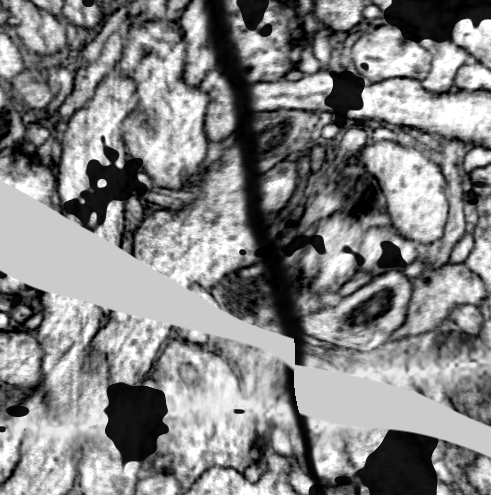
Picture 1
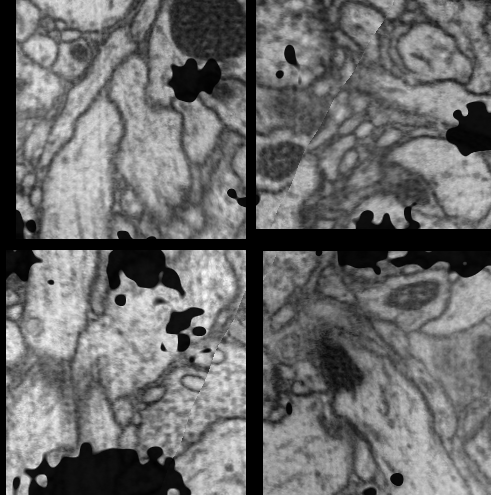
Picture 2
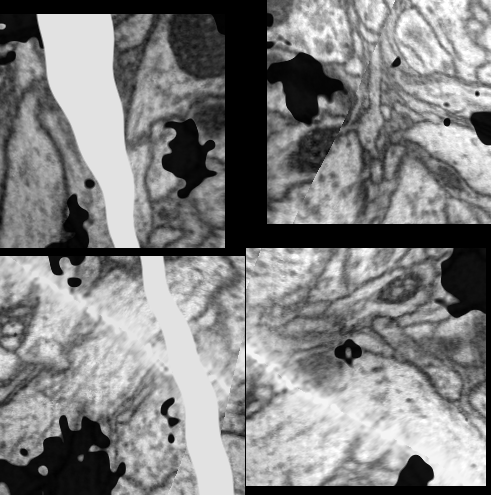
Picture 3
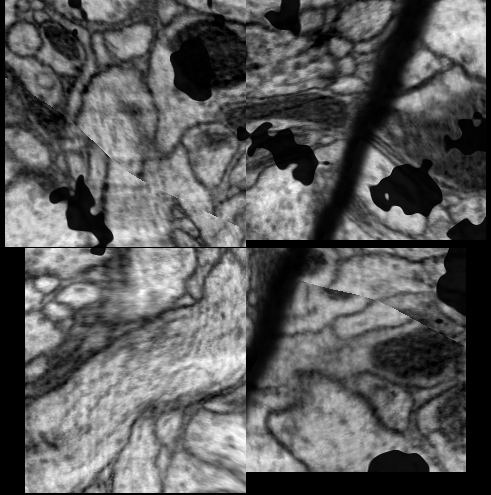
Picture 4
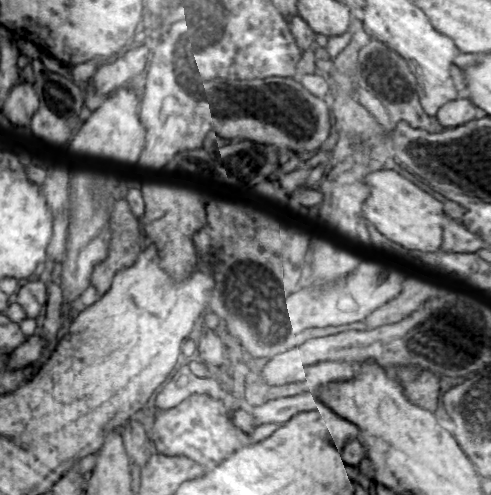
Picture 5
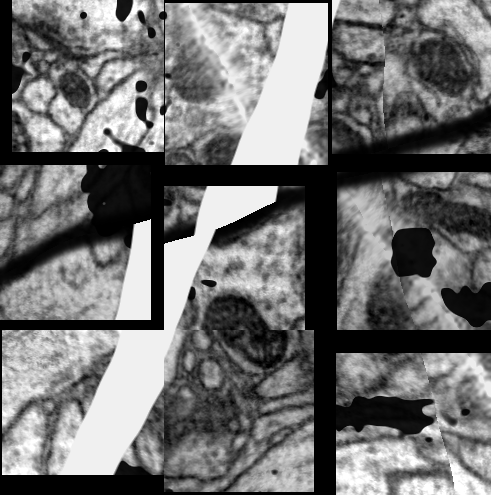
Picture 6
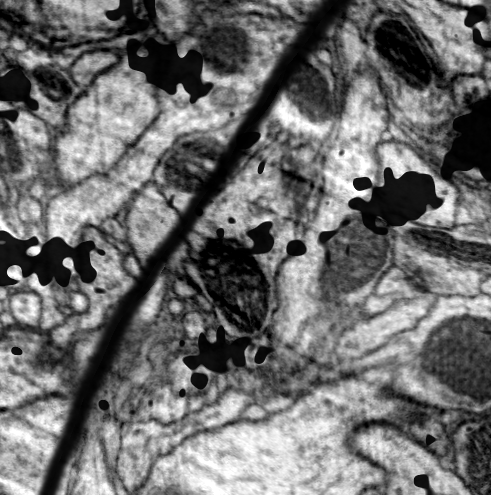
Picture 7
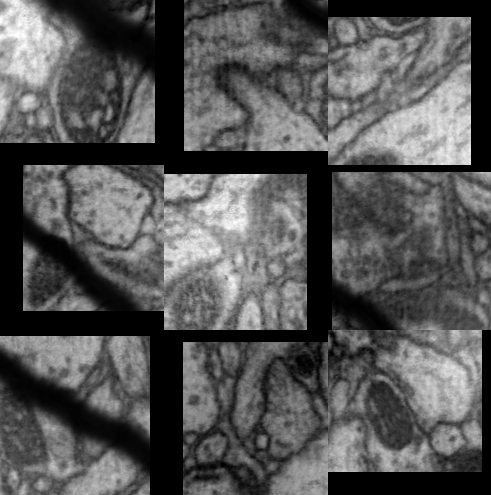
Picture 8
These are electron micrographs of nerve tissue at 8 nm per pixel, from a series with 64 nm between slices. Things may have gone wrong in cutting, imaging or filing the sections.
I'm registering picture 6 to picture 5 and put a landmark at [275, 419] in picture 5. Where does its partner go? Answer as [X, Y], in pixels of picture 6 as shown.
[285, 423]

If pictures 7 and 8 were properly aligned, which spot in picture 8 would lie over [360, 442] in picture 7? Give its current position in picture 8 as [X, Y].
[219, 77]

